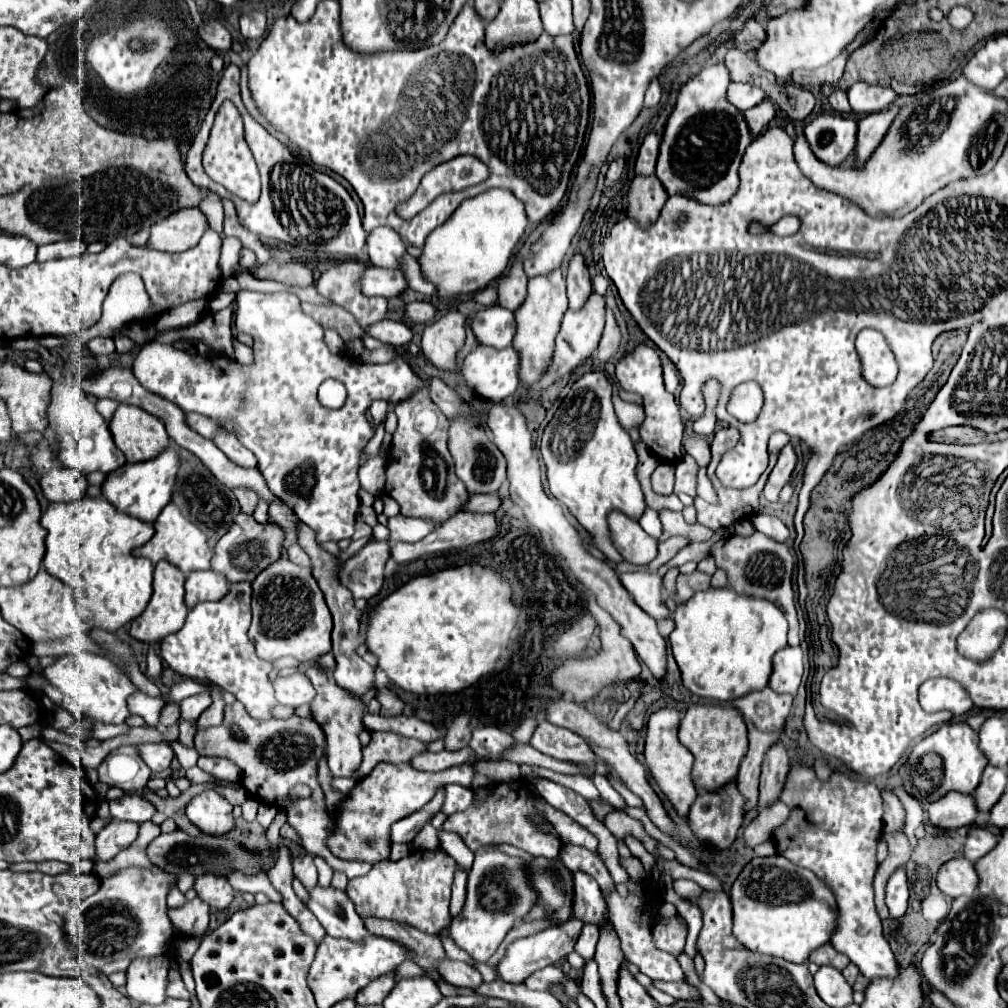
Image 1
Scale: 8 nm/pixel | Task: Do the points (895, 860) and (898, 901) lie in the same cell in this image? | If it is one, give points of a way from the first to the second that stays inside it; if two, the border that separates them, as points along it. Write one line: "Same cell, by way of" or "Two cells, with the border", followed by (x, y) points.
Two cells, with the border (889, 918), (889, 909), (887, 908), (885, 902), (886, 887), (888, 881), (890, 880), (890, 877), (896, 872), (896, 869), (904, 867)

